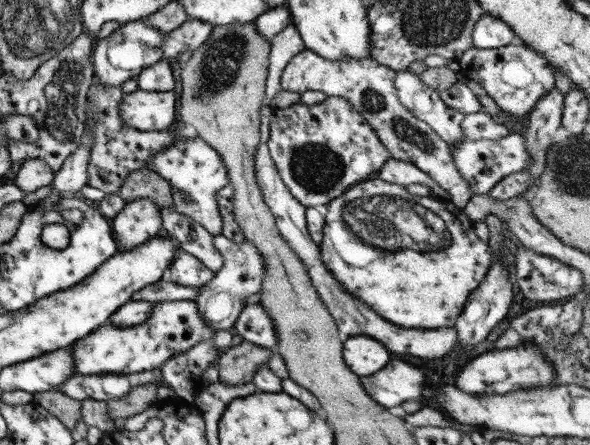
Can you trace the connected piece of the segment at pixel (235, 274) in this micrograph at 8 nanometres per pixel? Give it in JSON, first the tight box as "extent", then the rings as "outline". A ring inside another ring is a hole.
{"extent":[194,236,264,331],"outline":[[[213,236],[213,247],[221,255],[222,267],[207,284],[201,285],[194,299],[196,311],[203,323],[209,325],[211,331],[229,330],[239,312],[246,304],[258,304],[261,278],[264,275],[264,264],[253,245],[245,241],[233,244],[222,236]]]}

